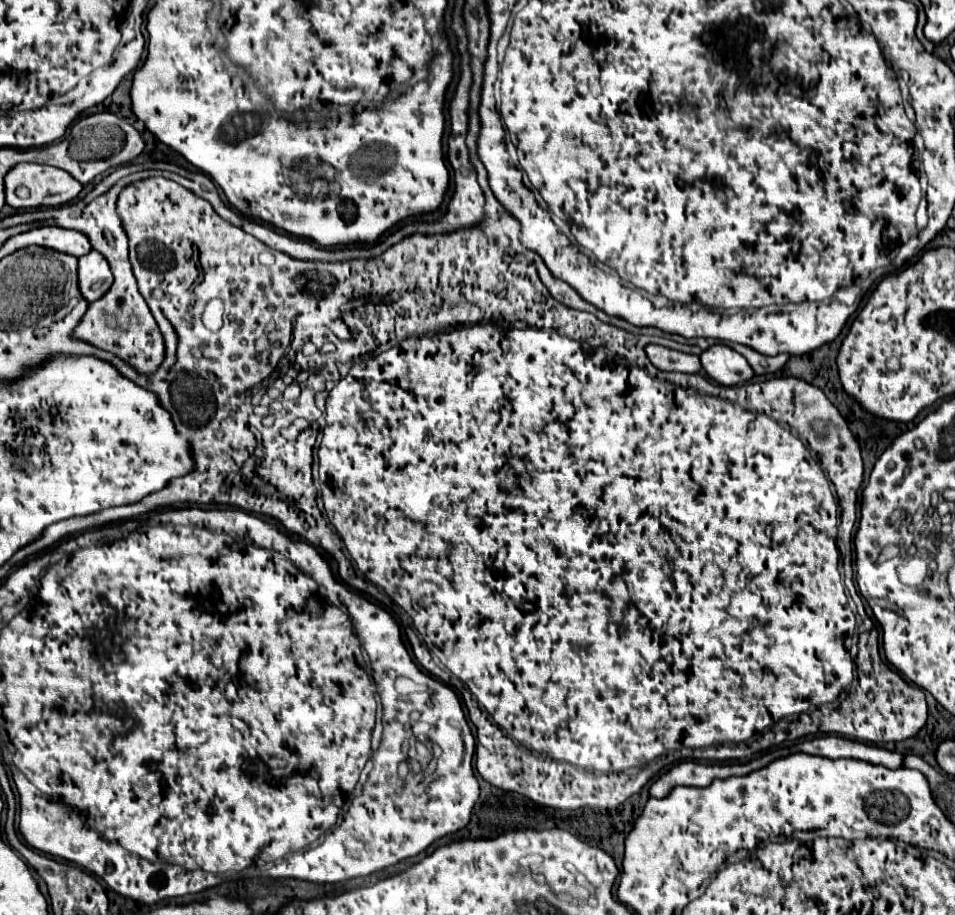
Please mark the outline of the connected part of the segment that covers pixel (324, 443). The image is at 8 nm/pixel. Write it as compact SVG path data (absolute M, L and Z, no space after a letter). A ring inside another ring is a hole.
M479 161L479 165L477 165L477 167L475 167L475 169L477 169L477 173L479 173L479 185L481 185L481 189L483 189L483 193L485 193L485 199L487 199L487 203L485 203L485 211L487 211L487 221L483 221L483 223L481 223L481 225L477 225L477 227L471 227L471 229L461 229L461 231L453 231L453 233L451 233L451 235L411 235L411 237L407 237L407 239L405 239L405 241L401 241L401 243L399 243L399 245L393 245L393 247L391 247L391 249L389 249L389 251L387 251L387 253L383 253L383 257L377 257L377 259L373 259L373 261L367 261L367 259L363 259L363 261L345 261L345 263L307 263L307 261L295 261L295 259L291 259L291 257L287 257L287 255L285 255L285 253L275 253L275 251L273 251L273 249L267 249L267 245L263 245L263 243L261 243L261 241L255 241L255 237L251 237L251 235L249 235L249 233L245 233L245 231L243 231L243 229L239 229L239 227L235 227L235 225L231 225L231 223L227 223L227 221L223 221L223 219L221 219L221 217L219 217L219 215L217 215L217 213L215 213L215 211L213 211L213 209L211 209L211 205L209 205L209 203L207 203L207 201L205 201L205 199L201 199L201 197L197 197L197 195L195 195L195 193L191 193L191 191L189 191L189 189L185 189L185 187L181 187L181 185L179 185L179 183L175 183L175 181L171 181L171 179L165 179L165 177L149 177L149 179L143 179L143 181L137 181L137 183L131 183L131 185L127 185L127 187L125 187L125 189L123 189L123 191L121 191L121 195L119 195L119 201L117 201L117 209L119 209L119 215L121 215L121 217L123 217L123 227L125 227L125 231L127 231L127 235L129 235L129 259L131 259L131 265L133 265L133 269L135 269L135 277L137 277L137 281L139 281L139 291L141 291L141 295L143 295L143 298L144 298L144 299L145 299L145 300L146 300L146 301L148 301L148 300L149 300L149 299L151 299L151 297L153 297L153 299L157 299L157 301L159 301L159 309L161 309L161 311L163 311L163 315L165 315L165 317L167 317L167 321L169 321L169 323L171 323L171 325L173 325L173 329L175 329L175 333L177 333L177 351L175 351L175 359L177 359L177 361L175 361L175 365L173 365L173 367L171 367L171 369L169 369L169 371L167 371L167 377L165 377L165 375L159 375L159 373L157 373L157 371L155 371L155 373L151 373L151 375L141 375L141 373L139 373L139 371L137 371L137 369L135 369L135 367L131 367L131 365L129 365L129 363L127 363L127 361L125 361L125 365L127 365L127 367L125 367L125 369L123 369L123 371L125 371L125 373L127 373L127 377L131 377L131 381L135 381L135 383L139 383L139 385L143 385L143 387L145 387L145 389L153 389L153 391L155 391L155 393L159 393L159 399L161 399L161 401L163 401L163 407L165 407L165 409L167 409L167 411L169 411L169 413L171 413L171 415L173 415L173 421L175 421L175 427L177 427L177 429L179 429L179 433L185 433L185 437L189 437L189 441L191 441L191 445L195 445L195 463L197 463L197 465L195 465L195 469L193 469L193 471L191 471L191 473L189 473L189 475L187 475L187 477L179 477L179 479L177 479L177 481L171 481L171 485L167 485L167 489L163 489L163 491L159 491L159 493L151 493L151 495L147 495L147 497L145 497L145 499L143 499L143 501L137 501L137 503L131 503L131 505L121 505L121 507L111 507L111 509L103 509L103 511L99 511L99 513L91 513L91 515L85 515L85 517L71 517L71 519L65 519L65 521L61 521L61 523L55 523L55 525L51 525L51 527L47 527L47 529L45 529L45 533L43 533L43 539L41 539L41 541L37 541L37 543L35 543L35 541L33 541L33 543L31 543L31 545L27 545L27 547L25 547L25 559L27 559L27 557L31 557L31 555L37 555L37 553L41 553L41 551L43 551L43 549L47 549L47 547L51 547L51 545L55 545L55 543L59 543L59 541L61 541L61 539L65 539L65 537L69 537L69 535L75 535L75 533L81 533L81 531L87 531L87 529L91 529L91 527L99 527L99 525L105 525L105 523L113 523L113 521L125 521L125 519L133 519L133 517L137 517L137 515L143 515L143 513L149 513L149 511L157 511L157 509L159 509L159 507L161 507L161 509L165 509L165 507L175 507L175 505L229 505L229 507L239 507L239 509L245 509L245 511L249 511L249 513L259 513L259 515L267 515L267 517L271 517L271 519L275 519L275 521L279 521L279 523L281 523L281 525L283 525L283 529L285 529L285 531L289 531L289 533L293 533L293 535L299 535L299 537L301 537L301 539L305 539L305 541L307 541L307 543L311 543L311 545L315 545L315 547L321 547L321 549L323 549L323 551L325 551L325 553L329 553L329 555L331 555L331 557L333 557L333 559L335 559L335 561L337 561L337 573L339 573L339 577L341 577L341 579L343 579L343 583L347 583L347 585L349 585L349 587L351 587L351 589L355 589L355 591L359 591L359 593L363 593L363 595L371 595L371 599L373 599L373 601L377 601L377 603L381 603L381 605L383 605L383 607L387 607L387 609L391 609L391 611L393 611L393 613L397 613L397 619L399 619L399 621L401 621L401 623L403 623L403 629L405 629L405 633L407 633L407 639L409 639L409 643L411 643L411 649L413 649L413 655L415 655L415 659L417 659L417 663L419 663L419 665L421 665L421 667L423 667L423 669L425 669L425 671L427 671L427 673L431 673L431 675L433 675L433 677L437 677L437 679L439 679L439 681L443 681L443 683L445 683L445 685L449 685L449 687L453 687L453 689L455 689L455 691L457 691L457 693L461 693L461 699L463 699L463 703L465 703L465 707L467 707L467 711L469 711L469 719L471 719L471 723L473 723L473 725L475 725L475 727L477 727L477 771L479 771L479 775L481 775L481 777L483 777L483 779L485 779L485 781L489 781L489 783L491 783L491 785L495 785L495 787L499 787L499 789L505 789L505 791L515 791L515 793L521 793L521 795L525 795L525 797L529 797L529 799L531 799L531 801L535 801L535 803L539 803L539 805L545 805L545 807L553 807L553 809L579 809L579 807L605 807L605 809L613 809L613 807L617 807L617 805L621 805L621 803L623 803L623 801L627 801L627 799L629 799L629 797L631 797L631 795L635 795L635 793L639 793L639 791L641 791L641 789L643 789L643 785L645 785L645 783L647 783L647 781L649 781L649 779L651 779L651 777L653 777L653 775L657 775L657 773L659 773L659 771L661 771L661 769L663 769L663 767L667 767L667 763L679 763L679 761L687 761L687 759L693 759L693 761L703 761L703 759L705 759L705 761L725 761L725 759L735 759L735 761L737 761L737 759L747 759L747 757L751 757L751 755L755 755L755 753L759 753L759 751L765 751L765 749L769 749L769 747L773 747L773 745L779 745L779 743L783 743L783 741L795 741L795 739L799 739L799 737L805 737L805 735L815 735L815 733L839 733L839 735L847 735L847 737L851 737L851 739L859 739L859 741L865 741L865 743L887 743L887 741L903 741L903 739L907 739L907 737L913 737L913 735L917 735L917 733L919 733L919 729L921 729L921 727L923 727L923 725L925 725L925 723L927 723L927 718L928 718L928 705L927 705L927 702L926 702L926 699L925 699L925 693L923 693L923 689L919 689L919 687L917 687L917 685L911 685L911 683L907 683L907 681L905 681L905 679L903 679L903 677L901 677L901 675L899 675L899 673L895 673L895 671L893 671L893 669L891 669L891 667L887 667L887 665L885 665L885 663L883 663L883 661L881 661L881 657L879 657L879 643L877 643L877 641L875 641L875 643L869 643L869 645L857 645L857 647L859 647L859 653L857 653L857 661L855 661L855 663L853 663L853 659L851 659L851 653L849 653L849 649L851 649L851 643L853 643L853 635L855 635L855 632L856 632L856 617L855 617L855 614L854 614L854 613L853 613L853 612L852 612L852 610L851 610L851 609L849 609L849 603L847 603L847 595L845 595L845 585L843 585L843 579L841 579L841 573L839 573L839 551L841 551L841 557L843 557L843 567L845 567L845 573L851 573L851 531L853 531L853 523L855 523L855 501L857 501L857 491L859 491L859 487L861 487L861 483L863 483L863 461L861 461L861 447L859 447L859 441L857 441L857 439L855 439L855 435L853 435L853 433L851 433L851 429L849 429L849 425L847 425L847 421L845 421L845 419L843 419L843 415L841 415L841 413L839 413L839 409L837 409L837 407L835 407L835 405L833 405L833 403L831 403L831 401L829 401L829 399L827 399L827 397L825 397L825 393L823 393L823 391L821 391L821 389L819 389L819 387L815 387L815 385L811 385L811 383L807 383L807 381L803 381L803 379L799 379L799 377L771 377L771 379L765 379L765 381L759 381L759 383L751 383L751 385L767 385L767 389L759 389L759 393L755 393L755 409L763 409L763 413L755 413L755 411L747 411L747 409L743 409L743 407L739 407L739 405L735 405L735 403L731 403L731 401L727 401L727 399L719 399L719 397L713 397L713 395L665 395L665 393L661 393L661 385L659 385L659 379L657 379L657 377L651 377L651 375L649 375L649 373L647 373L647 371L645 371L645 369L643 369L643 367L639 367L639 365L637 365L637 363L631 363L631 361L627 361L627 359L625 359L625 357L621 357L621 355L617 355L617 353L611 353L611 351L609 351L609 349L607 349L607 347L603 347L603 345L597 345L597 341L595 341L595 339L599 339L599 327L609 327L609 325L605 325L605 323L601 323L601 321L599 321L599 319L595 319L595 315L591 315L591 313L585 313L585 311L577 311L577 309L571 309L571 307L567 307L567 305L563 305L563 303L561 303L561 301L557 301L557 299L553 299L553 295L551 295L551 293L549 293L549 291L547 291L547 287L545 287L545 285L543 285L543 281L541 281L541 279L539 279L539 275L537 275L537 269L535 269L535 267L533 267L533 265L527 265L527 263L515 263L515 261L513 261L513 243L519 243L519 233L521 233L521 231L519 231L519 227L521 227L521 223L519 223L519 221L517 221L517 219L515 219L515 217L513 217L513 215L511 215L511 213L509 213L509 211L507 211L507 209L505 209L505 207L503 207L503 205L501 205L501 203L499 203L499 201L497 201L497 199L495 199L495 195L493 195L493 191L491 191L491 187L489 187L489 179L487 179L487 171L485 171L485 167L483 167L483 163L481 163L481 161ZM265 251L269 251L269 253L271 253L271 255L273 255L273 261L271 261L271 263L269 263L269 265L265 265L265 263L263 263L263 261L259 261L259 255L261 255L261 253L265 253ZM213 297L219 297L219 299L223 299L223 301L225 301L225 307L227 307L227 311L225 311L225 323L223 323L223 327L221 327L221 329L219 329L219 331L217 331L217 333L211 333L211 331L207 331L207 329L205 329L205 327L203 327L203 323L201 323L201 313L203 313L203 309L205 309L205 303L207 303L207 301L209 301L209 299L213 299ZM293 305L313 305L313 307L311 307L311 309L299 309L299 311L301 311L301 313L303 313L303 315L309 315L309 317L311 317L311 315L315 315L315 339L317 339L317 337L329 337L329 335L331 335L331 333L329 333L329 331L331 331L331 329L329 329L329 323L331 323L331 321L333 321L333 319L343 319L343 321L345 321L345 323L347 323L347 327L349 327L349 329L351 329L351 338L350 338L350 339L349 339L349 340L346 340L346 341L342 341L342 343L340 343L340 344L338 344L338 346L336 346L336 350L335 350L335 351L333 351L333 352L327 352L327 353L324 353L324 352L322 352L322 351L320 351L320 352L319 352L319 353L318 353L318 351L317 351L317 352L316 352L316 353L315 353L315 354L314 354L314 355L312 355L312 356L311 356L311 359L313 359L313 360L314 360L314 361L315 361L315 362L316 362L316 368L314 368L314 369L308 369L308 370L307 370L307 372L308 372L308 374L309 374L309 376L308 376L308 379L307 379L307 380L306 380L306 381L305 381L305 383L304 383L304 386L305 386L305 387L302 387L302 384L300 384L300 387L301 387L301 393L300 393L300 395L299 395L299 397L298 397L298 398L297 398L297 399L296 399L296 400L294 400L294 401L285 401L285 402L284 402L284 401L282 401L282 405L301 405L301 409L300 409L300 410L299 410L299 411L298 411L298 412L296 412L296 411L295 411L295 412L287 412L287 413L285 413L285 414L284 414L284 415L281 415L281 416L279 416L279 417L278 417L278 418L276 418L276 420L275 420L275 423L274 423L274 424L273 424L273 425L271 425L271 427L265 427L265 425L263 425L263 417L257 417L257 415L255 415L255 417L243 417L243 419L241 419L241 425L235 425L235 437L229 437L229 435L227 435L227 433L229 433L229 431L227 431L227 429L225 429L225 427L223 427L223 421L225 421L225 417L229 417L229 413L231 413L231 411L233 411L233 407L239 407L239 403L243 403L243 401L245 401L245 403L243 403L243 405L245 405L245 407L253 407L253 405L251 405L251 389L253 389L253 387L255 387L255 385L259 385L259 383L261 383L261 381L263 381L263 379L265 379L265 377L267 377L267 375L269 375L269 373L271 373L271 371L273 371L273 369L275 369L275 361L277 361L277 359L271 359L271 357L269 357L269 355L271 355L271 351L257 351L257 349L255 349L255 341L257 341L257 339L259 339L259 337L261 337L261 335L263 335L263 331L265 331L265 327L267 327L267 323L269 323L269 321L271 321L271 317L273 317L273 313L293 313ZM363 353L369 353L369 355L371 355L371 357L367 357L367 359L361 359L361 361L357 361L357 363L353 363L353 365L351 365L351 369L349 369L349 373L347 373L347 375L345 375L345 377L343 377L343 379L341 379L341 381L339 381L339 380L340 380L340 375L339 375L339 373L338 373L338 369L337 369L337 367L336 367L336 363L347 363L347 362L350 362L350 361L355 361L355 360L357 360L357 359L360 359L360 358L362 358L362 356L363 356ZM245 357L253 357L253 367L251 367L251 369L249 369L249 367L247 367L247 363L245 363L245 361L247 361L247 359L245 359ZM337 378L338 378L338 381L339 381L339 383L337 383L337 385L335 385L335 387L333 387L333 389L331 389L331 391L329 391L329 397L327 397L327 403L325 403L325 407L327 407L327 413L325 413L325 427L323 427L323 439L321 439L321 445L319 445L319 451L317 451L317 457L319 457L319 485L321 485L321 499L322 499L322 500L323 500L323 505L325 505L325 515L327 515L327 519L329 519L329 521L325 521L325 520L324 520L324 517L323 517L323 516L321 516L321 511L320 511L320 510L319 510L319 509L318 509L318 508L317 508L317 501L316 501L316 497L317 497L317 490L316 490L316 487L315 487L315 485L314 485L314 483L313 483L313 475L312 475L312 462L313 462L313 458L312 458L312 452L313 452L313 446L314 446L314 444L312 444L312 445L310 445L310 444L311 444L311 443L309 443L309 442L299 442L299 437L297 437L297 439L285 439L285 437L283 437L283 435L281 435L281 431L280 431L280 429L281 429L281 428L282 428L282 427L288 427L288 426L290 426L290 425L291 425L291 424L292 424L292 423L293 423L293 422L294 422L294 420L295 420L295 419L296 419L296 418L298 418L298 417L302 417L302 418L304 418L304 419L306 419L306 420L308 420L308 421L309 421L309 423L315 423L315 422L316 422L316 421L317 421L317 420L318 420L318 419L319 419L319 418L320 418L320 417L321 417L321 416L322 416L322 412L321 412L321 411L320 411L320 410L319 410L319 409L318 409L318 408L317 408L317 407L316 407L316 404L315 404L315 395L316 395L316 394L317 394L317 393L318 393L318 392L321 392L321 391L324 391L324 390L325 390L325 389L326 389L326 388L325 388L325 382L326 382L326 381L328 381L328 380L331 380L331 381L335 381L335 382L337 382ZM807 445L809 445L809 447L811 447L811 449L813 449L813 451L815 451L815 453L817 453L817 457L819 457L819 461L821 461L821 465L823 465L823 469L825 469L825 473L827 473L827 477L829 477L829 481L831 481L831 483L833 483L833 485L835 485L835 491L837 491L837 497L839 497L839 505L841 505L841 525L839 525L839 529L837 529L837 515L839 515L839 513L837 513L837 511L839 511L839 505L837 505L837 501L835 501L835 497L833 497L833 493L831 493L831 489L829 489L829 481L827 481L827 477L825 477L825 473L823 473L823 471L821 471L821 469L819 469L819 465L817 465L817 461L815 461L815 459L813 459L813 457L811 457L811 453L809 453L809 449L807 449ZM261 447L263 447L263 453L261 453L261 457L257 457L257 461L255 461L255 467L253 467L253 473L257 473L257 471L259 471L259 479L261 479L261 477L263 477L263 479L267 479L267 483L263 483L263 487L259 487L259 485L257 485L257 487L253 487L253 485L247 485L247 483L245 483L245 481L243 481L243 479L241 479L241 471L239 471L239 469L241 469L241 465L243 465L243 463L245 463L245 461L247 461L247 459L249 459L249 457L253 457L253 455L255 455L255 451L261 451ZM299 509L300 509L300 510L301 510L301 511L304 511L304 513L306 513L306 514L310 514L310 515L312 515L312 516L313 516L313 521L307 521L307 517L303 517L303 513L299 513ZM545 709L547 709L547 711L551 711L551 709L553 709L553 711L555 711L555 709L557 709L557 711L559 711L559 713L561 713L561 719L559 719L559 721L561 721L561 723L557 723L557 725L549 725L549 723L545 723L545 715L543 715L543 711L545 711Z

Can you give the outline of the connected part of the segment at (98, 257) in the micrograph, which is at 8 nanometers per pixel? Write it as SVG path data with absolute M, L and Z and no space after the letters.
M95 249L79 257L79 287L83 287L83 297L89 303L103 297L113 283L113 273L109 261Z

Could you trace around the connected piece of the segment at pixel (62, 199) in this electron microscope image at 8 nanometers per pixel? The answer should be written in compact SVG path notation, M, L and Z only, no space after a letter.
M19 163L5 175L5 195L7 203L15 209L39 209L39 207L57 207L73 201L81 193L79 181L75 181L63 169L39 163Z

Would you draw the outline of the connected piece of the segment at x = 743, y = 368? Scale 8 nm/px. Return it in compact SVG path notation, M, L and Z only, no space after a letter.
M713 345L707 351L703 351L701 365L713 381L727 387L741 385L755 375L747 361L727 345Z

